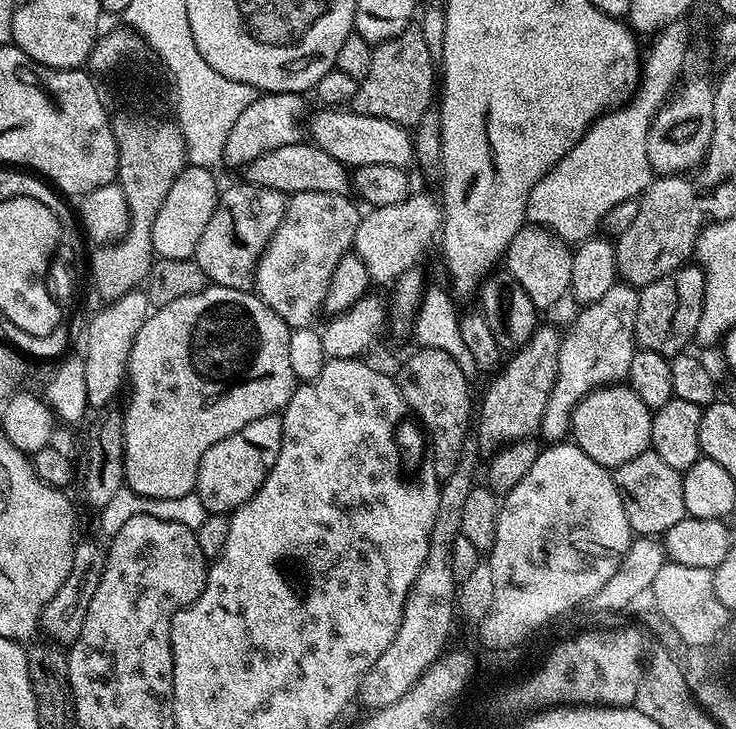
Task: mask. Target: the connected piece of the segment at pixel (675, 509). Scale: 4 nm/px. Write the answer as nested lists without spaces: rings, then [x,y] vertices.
[[[649,450],[638,454],[638,458],[630,458],[630,462],[622,462],[622,466],[612,472],[612,480],[622,498],[626,518],[637,537],[663,537],[670,530],[670,526],[678,526],[678,522],[684,520],[686,498],[682,498],[683,475],[674,470],[674,466],[662,462],[656,452]]]

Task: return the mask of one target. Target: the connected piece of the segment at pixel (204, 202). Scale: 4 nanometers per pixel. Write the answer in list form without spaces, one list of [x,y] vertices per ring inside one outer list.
[[[185,167],[178,174],[174,186],[170,186],[170,194],[166,194],[166,202],[158,210],[158,218],[154,218],[152,227],[152,241],[157,257],[161,260],[166,258],[193,259],[196,255],[198,238],[202,238],[202,230],[206,230],[206,222],[216,209],[218,199],[218,187],[213,169]]]

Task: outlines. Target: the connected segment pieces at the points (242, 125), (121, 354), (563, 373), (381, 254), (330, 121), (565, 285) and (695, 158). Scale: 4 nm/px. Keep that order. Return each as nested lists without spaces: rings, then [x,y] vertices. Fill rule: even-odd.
[[[274,92],[260,94],[242,115],[234,127],[230,129],[230,135],[226,138],[226,150],[224,151],[223,163],[233,164],[236,170],[243,169],[244,165],[254,162],[258,154],[266,150],[278,150],[278,146],[290,146],[299,144],[306,136],[306,116],[304,120],[303,95],[294,92]]]
[[[140,290],[127,292],[122,298],[105,303],[99,311],[91,313],[92,321],[88,324],[88,333],[84,336],[84,350],[82,350],[89,409],[107,409],[111,405],[108,403],[119,394],[120,387],[122,389],[125,387],[130,346],[134,346],[134,338],[149,315],[148,297]]]
[[[617,282],[598,298],[598,302],[583,305],[576,321],[563,333],[558,350],[558,368],[554,390],[538,429],[539,435],[548,442],[560,442],[569,435],[572,411],[596,388],[621,383],[630,370],[632,355],[638,350],[634,322],[638,314],[639,291],[631,284]]]
[[[417,191],[415,194],[409,194],[405,200],[398,202],[394,206],[382,206],[381,208],[372,208],[365,211],[360,218],[360,225],[356,231],[356,243],[354,251],[366,262],[368,279],[373,285],[388,284],[395,285],[396,280],[402,274],[413,271],[416,264],[424,256],[424,251],[432,244],[432,239],[437,239],[438,233],[442,228],[442,204],[439,199],[436,200],[426,193]]]
[[[320,110],[310,120],[310,140],[317,144],[330,158],[338,158],[349,169],[358,166],[398,166],[407,169],[414,160],[413,133],[401,124],[382,118],[367,116],[351,110]]]
[[[521,226],[504,253],[503,263],[508,275],[514,277],[522,290],[526,290],[530,302],[534,302],[537,310],[544,310],[554,307],[563,296],[569,295],[572,253],[570,245],[555,236],[549,228]]]
[[[692,76],[688,81],[686,80],[675,89],[671,99],[652,119],[652,125],[648,131],[646,154],[650,158],[650,166],[656,176],[678,176],[691,173],[697,166],[703,165],[704,156],[712,141],[714,134],[713,81],[708,81],[704,76]]]

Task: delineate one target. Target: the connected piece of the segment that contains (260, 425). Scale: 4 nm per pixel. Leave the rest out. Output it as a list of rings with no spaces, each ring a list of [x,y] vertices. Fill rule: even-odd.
[[[279,415],[263,416],[222,438],[206,454],[200,463],[196,479],[195,495],[212,514],[231,514],[256,493],[278,458],[282,442],[282,419]]]

